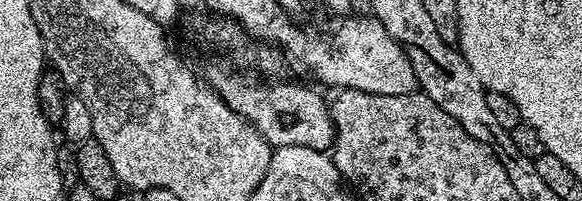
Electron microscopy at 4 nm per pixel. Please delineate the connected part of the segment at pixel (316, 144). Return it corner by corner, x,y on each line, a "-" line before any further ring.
218,65
211,67
208,84
220,94
224,103
228,103
228,107
232,107
232,111
236,111
248,124
256,127
256,131
260,131
260,135
274,149
310,147
326,151
333,146
334,124
330,118
330,106
327,98
324,99
317,93
317,88
309,89
306,85
245,85
236,74
229,73

